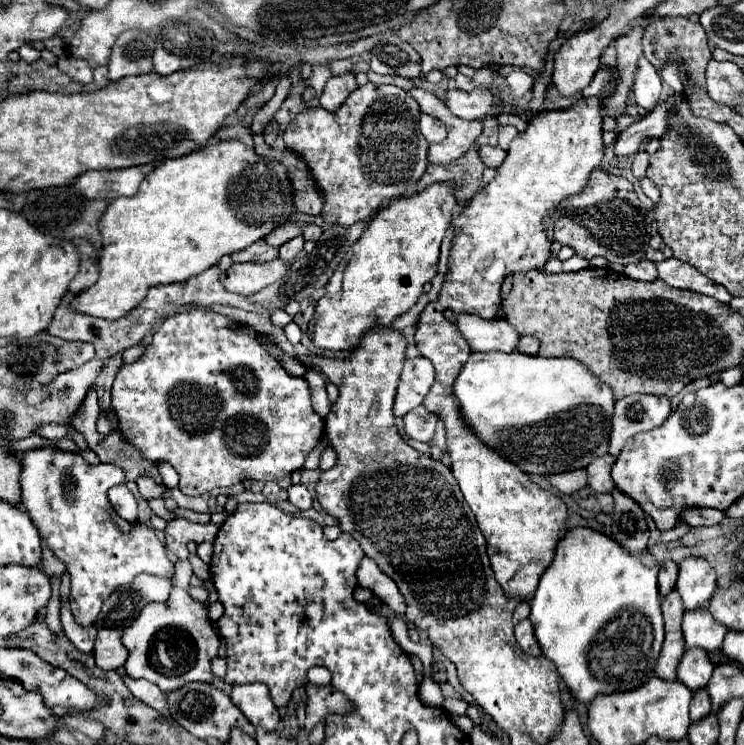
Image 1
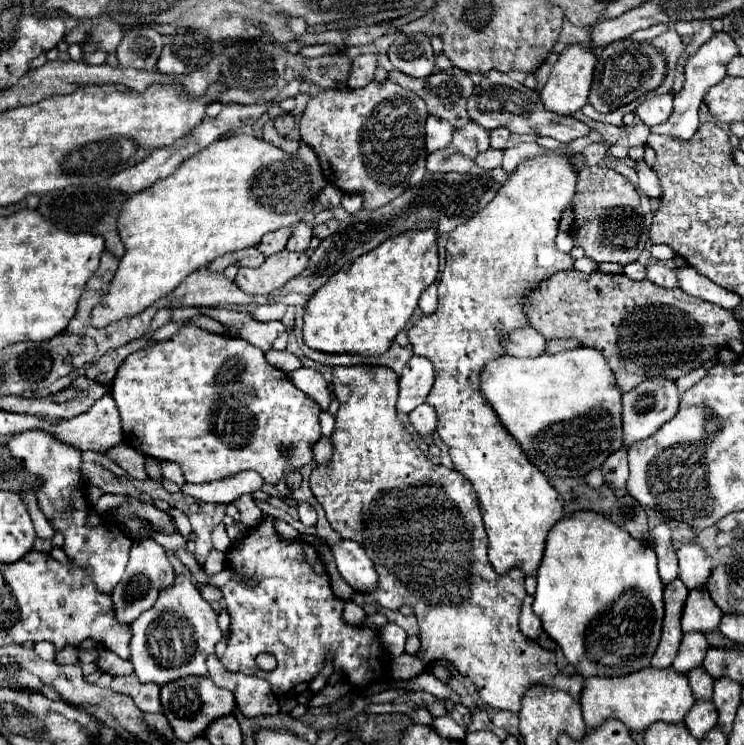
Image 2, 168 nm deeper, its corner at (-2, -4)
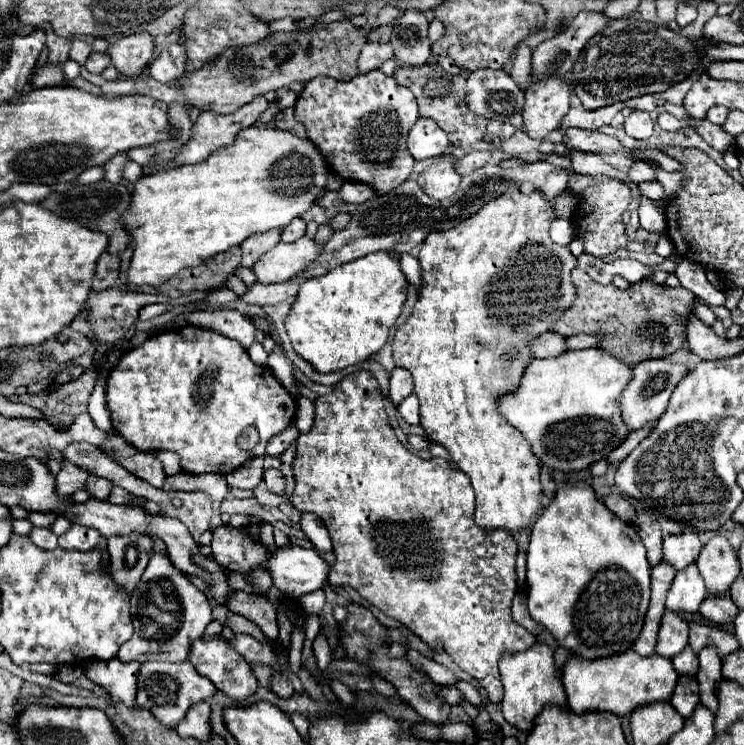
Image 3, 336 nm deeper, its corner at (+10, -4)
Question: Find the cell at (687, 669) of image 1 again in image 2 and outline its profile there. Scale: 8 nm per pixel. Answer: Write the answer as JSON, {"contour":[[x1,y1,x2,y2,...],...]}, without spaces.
{"contour":[[684,634,684,642,680,646,680,652,672,668,680,674,688,674,692,668,698,668,704,664,706,652,708,652,708,642,704,634]]}

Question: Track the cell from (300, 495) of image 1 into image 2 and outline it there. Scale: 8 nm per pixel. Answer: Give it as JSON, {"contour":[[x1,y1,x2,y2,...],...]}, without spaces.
{"contour":[[298,502,298,518,306,526,316,524,316,510,312,508,310,502]]}

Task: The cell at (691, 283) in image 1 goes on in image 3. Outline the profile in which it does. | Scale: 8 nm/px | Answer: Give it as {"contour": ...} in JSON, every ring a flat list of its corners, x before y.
{"contour":[[682,260,680,266,676,268,676,276,680,280,680,284,690,290,698,300,702,300,704,304,710,304,710,306,720,306,724,304,724,292,716,290,700,264,692,262,692,260]]}

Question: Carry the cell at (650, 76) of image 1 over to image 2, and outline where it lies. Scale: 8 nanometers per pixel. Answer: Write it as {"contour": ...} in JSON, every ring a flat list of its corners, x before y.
{"contour":[[660,96,660,98,646,98,638,108,636,114,646,126,656,126,668,118,668,112,672,112,672,96]]}

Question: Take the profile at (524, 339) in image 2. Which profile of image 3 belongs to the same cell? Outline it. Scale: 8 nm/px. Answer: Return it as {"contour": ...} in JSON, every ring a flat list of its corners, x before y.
{"contour":[[548,332,542,334,536,342,532,342,532,352,536,354,536,358,552,358,552,356,560,356,564,354,566,348,566,338,556,334,556,332]]}

